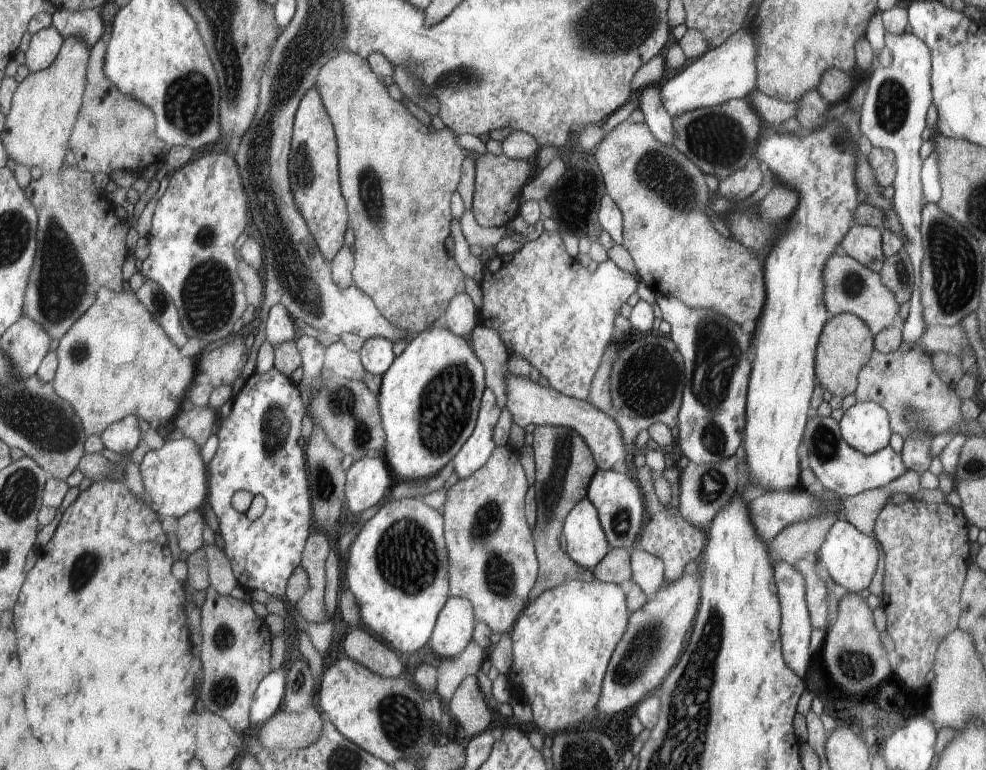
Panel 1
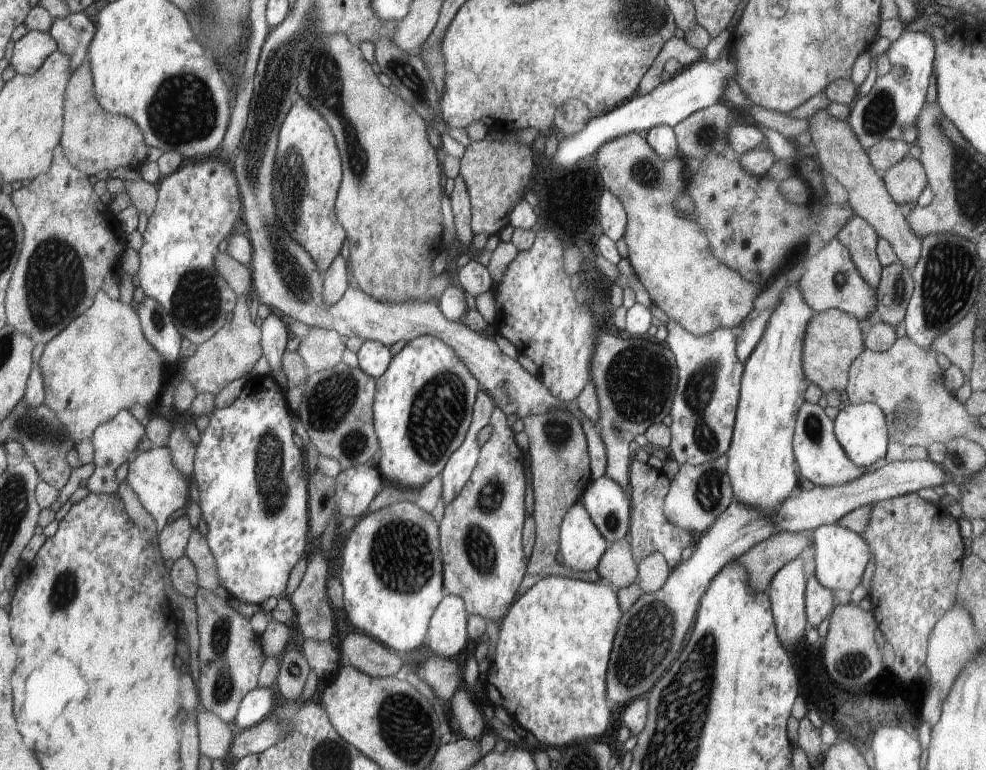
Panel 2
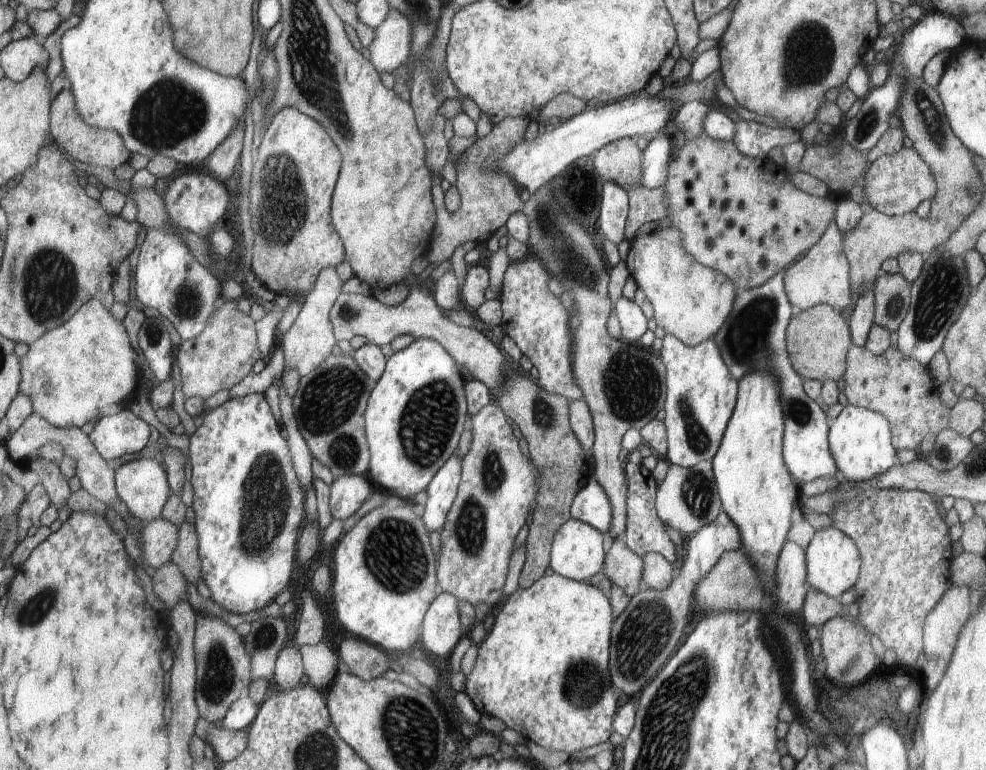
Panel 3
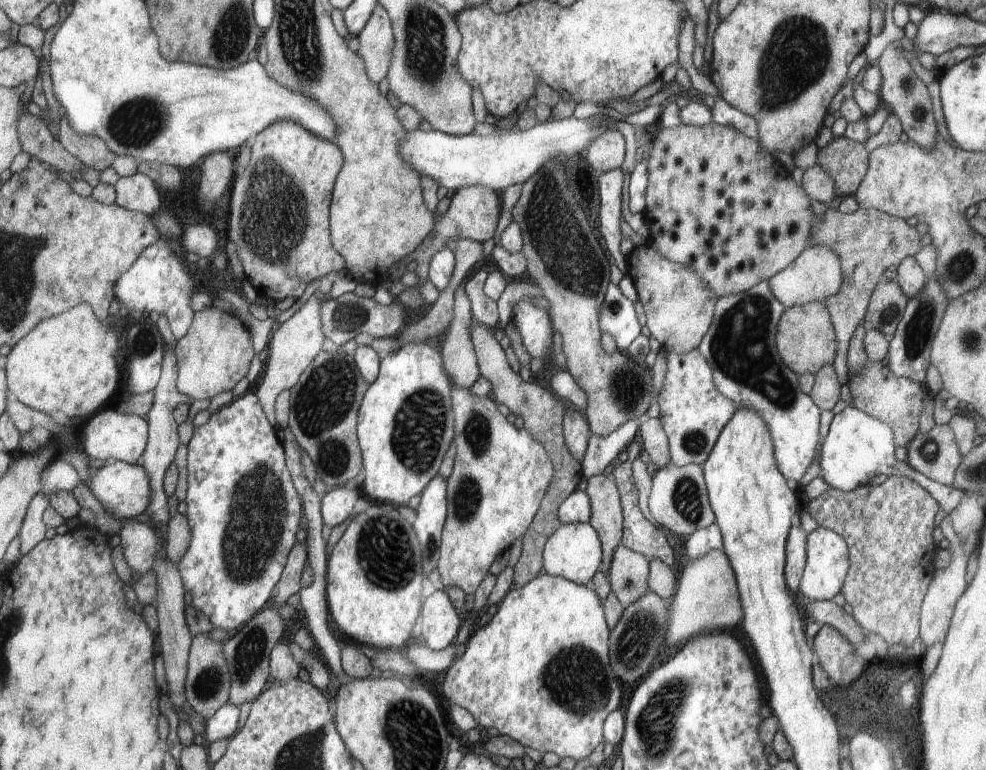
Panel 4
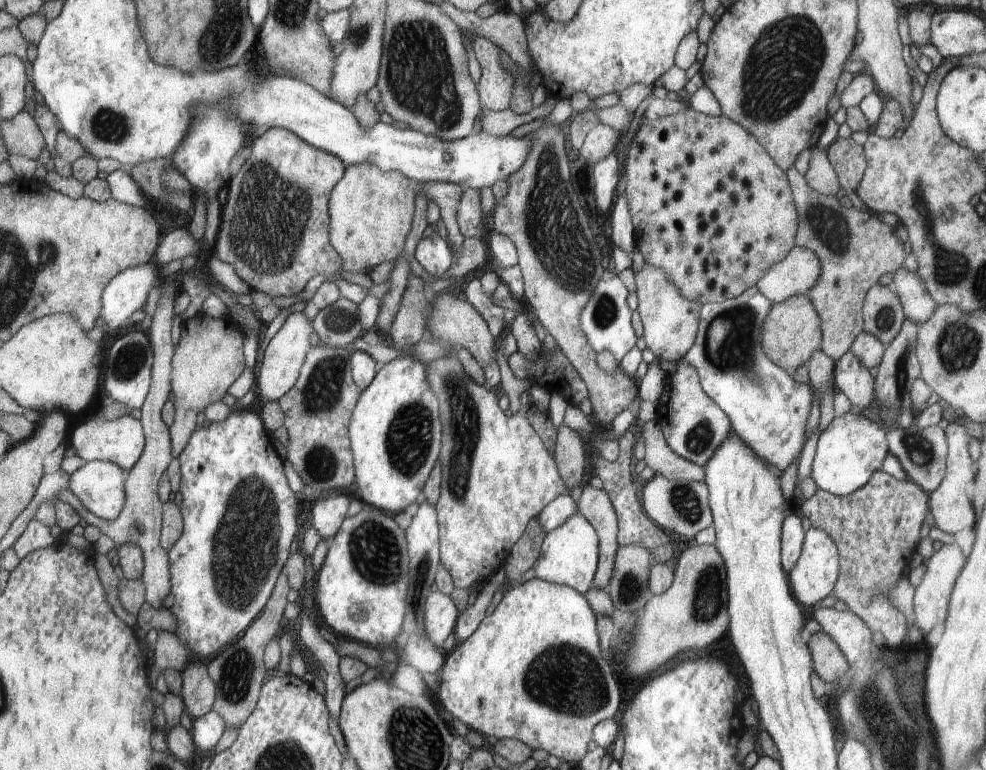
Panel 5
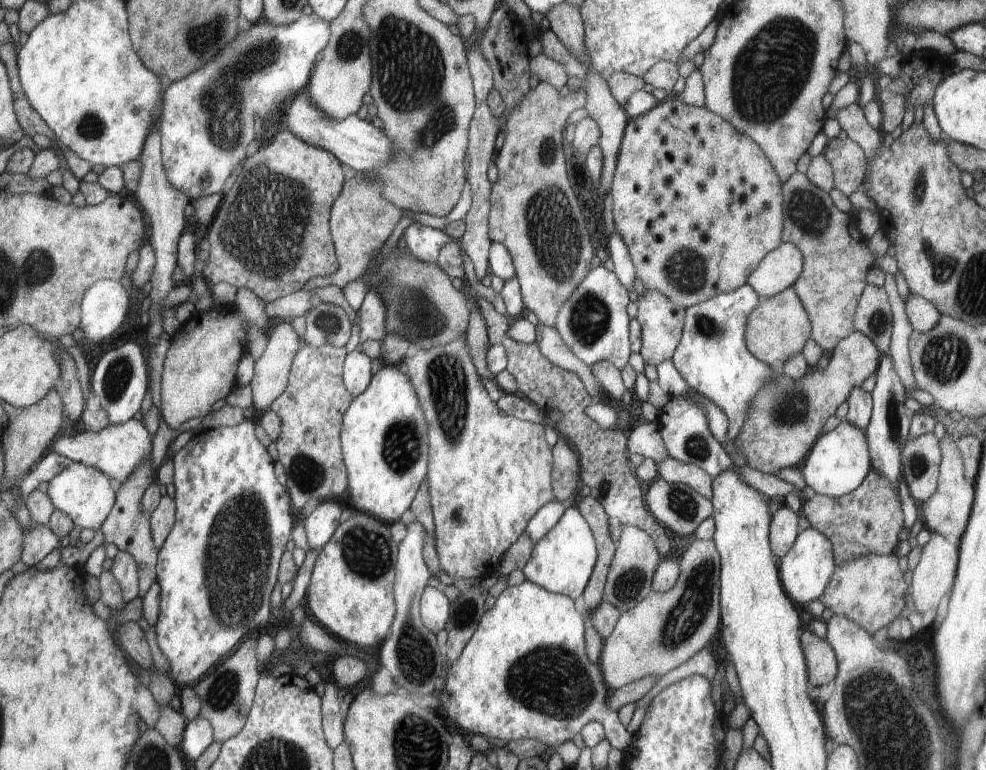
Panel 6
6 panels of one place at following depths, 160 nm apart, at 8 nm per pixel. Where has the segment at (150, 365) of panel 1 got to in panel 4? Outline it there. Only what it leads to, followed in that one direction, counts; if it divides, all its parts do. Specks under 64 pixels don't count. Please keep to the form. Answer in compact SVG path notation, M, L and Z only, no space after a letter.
M89 304L75 306L64 314L46 319L17 342L7 354L9 394L40 412L61 412L71 419L80 417L87 420L105 408L105 404L117 394L119 386L123 386L123 368L119 368L119 356L115 356L123 346L118 333L115 327L107 326L105 321L101 322Z

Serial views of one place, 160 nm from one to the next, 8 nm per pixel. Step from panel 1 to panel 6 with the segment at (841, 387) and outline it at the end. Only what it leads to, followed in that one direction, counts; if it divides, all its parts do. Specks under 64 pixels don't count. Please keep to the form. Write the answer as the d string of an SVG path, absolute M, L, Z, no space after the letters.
M789 287L781 290L781 293L773 294L773 297L761 298L760 305L749 314L749 326L745 326L744 342L749 342L749 350L753 350L753 355L765 365L784 364L790 357L801 353L805 342L811 337L811 320L800 302L799 296Z

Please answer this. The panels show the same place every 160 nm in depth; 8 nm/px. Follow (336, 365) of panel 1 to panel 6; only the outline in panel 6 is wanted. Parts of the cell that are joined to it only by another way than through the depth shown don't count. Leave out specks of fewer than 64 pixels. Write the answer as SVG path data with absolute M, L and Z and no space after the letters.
M289 320L284 322L276 322L267 333L267 345L263 354L254 362L254 374L250 381L252 391L252 407L257 412L267 410L270 403L279 397L279 394L285 390L288 380L288 373L293 361L293 356L301 348L301 338L291 328Z

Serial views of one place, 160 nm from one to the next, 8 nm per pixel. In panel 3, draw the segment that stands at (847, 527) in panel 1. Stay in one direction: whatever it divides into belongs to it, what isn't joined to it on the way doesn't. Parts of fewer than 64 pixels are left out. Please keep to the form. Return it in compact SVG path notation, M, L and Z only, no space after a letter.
M836 527L821 528L811 536L811 540L805 547L805 559L810 588L834 598L856 585L861 565L859 548L851 538L837 530Z

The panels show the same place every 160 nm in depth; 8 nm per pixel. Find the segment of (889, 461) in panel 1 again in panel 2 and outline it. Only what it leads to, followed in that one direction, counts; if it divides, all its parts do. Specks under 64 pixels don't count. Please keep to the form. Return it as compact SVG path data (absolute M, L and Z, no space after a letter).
M803 402L797 413L796 433L792 436L792 451L796 454L797 472L802 479L817 486L835 486L859 478L871 468L857 466L849 460L839 440L833 436L833 422L825 416L823 408L817 404Z

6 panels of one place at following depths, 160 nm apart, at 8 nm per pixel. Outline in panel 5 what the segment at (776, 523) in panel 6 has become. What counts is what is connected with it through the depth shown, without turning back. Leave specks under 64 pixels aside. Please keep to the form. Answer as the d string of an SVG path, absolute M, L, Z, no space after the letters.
M791 513L781 526L781 566L784 567L785 573L796 566L796 562L800 559L803 543L801 522L797 516L793 516Z

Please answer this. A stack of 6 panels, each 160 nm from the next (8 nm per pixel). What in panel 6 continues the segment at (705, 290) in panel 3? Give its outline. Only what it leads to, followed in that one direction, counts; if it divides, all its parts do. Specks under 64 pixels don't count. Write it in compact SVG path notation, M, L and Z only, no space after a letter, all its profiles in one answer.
M644 290L643 296L636 300L637 316L636 320L640 323L641 345L639 355L646 365L653 365L657 367L662 361L671 359L676 351L676 347L680 343L680 338L683 336L684 327L684 308L677 308L675 304L671 303L664 295L661 295L657 290Z

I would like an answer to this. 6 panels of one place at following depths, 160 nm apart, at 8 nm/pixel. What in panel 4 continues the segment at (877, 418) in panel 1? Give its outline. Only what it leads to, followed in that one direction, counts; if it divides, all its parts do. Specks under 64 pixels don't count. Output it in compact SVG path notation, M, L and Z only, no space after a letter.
M856 407L843 408L839 414L833 416L827 436L822 442L821 456L819 461L819 476L825 480L829 489L835 489L843 492L849 492L857 489L859 486L868 484L874 476L885 474L885 476L901 476L912 479L925 491L933 496L936 502L941 504L945 514L949 514L955 504L963 498L960 489L952 488L951 485L943 486L933 482L923 474L912 470L908 464L903 461L895 462L895 440L892 436L892 428L881 420L872 418L871 415L864 414L863 411L857 410Z

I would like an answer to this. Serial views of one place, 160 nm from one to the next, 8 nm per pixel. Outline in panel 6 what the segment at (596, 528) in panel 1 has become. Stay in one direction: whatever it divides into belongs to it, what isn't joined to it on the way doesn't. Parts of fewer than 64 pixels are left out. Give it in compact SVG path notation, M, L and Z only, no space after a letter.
M574 502L566 503L566 510L556 526L537 541L529 561L523 566L522 572L526 581L541 586L554 594L567 595L574 601L584 593L592 570L596 565L596 542L592 530L585 522Z

